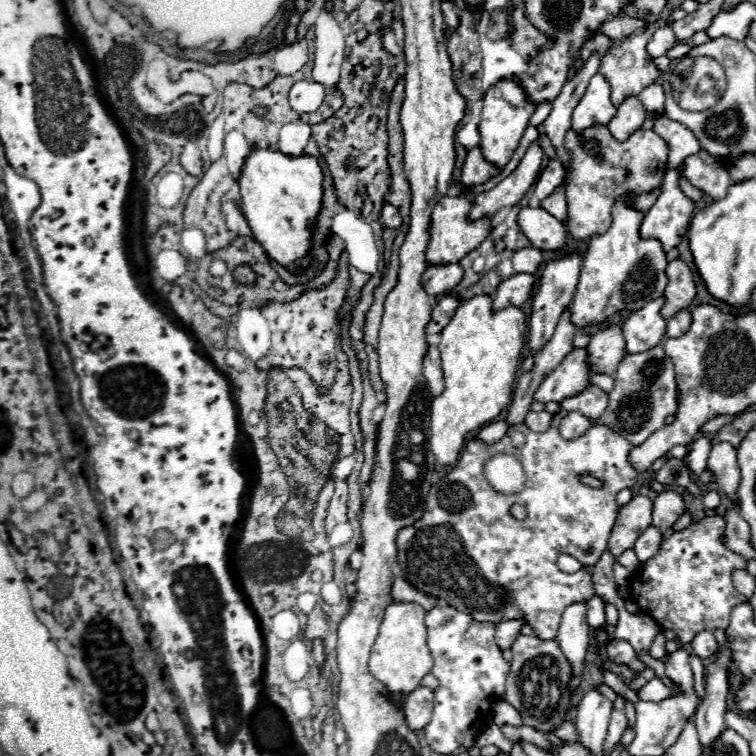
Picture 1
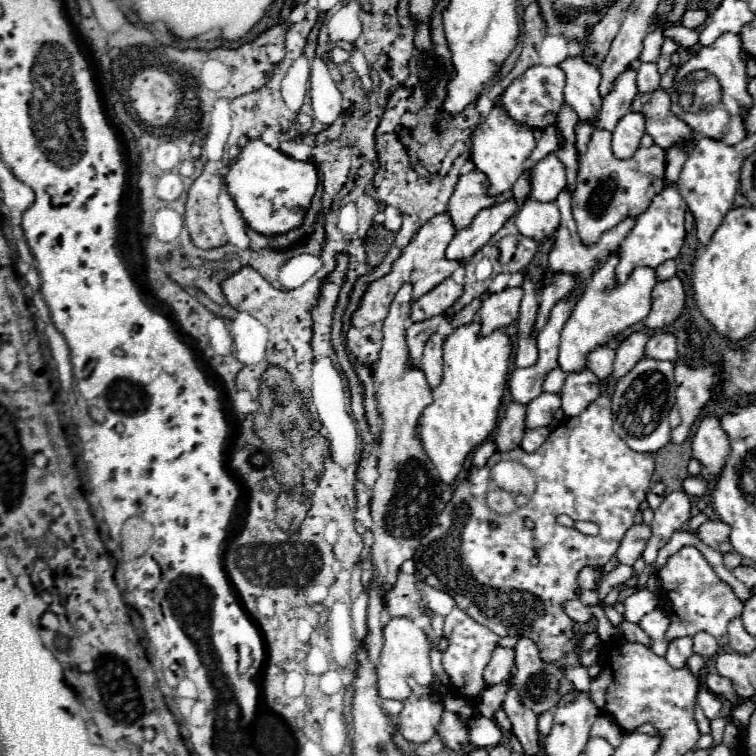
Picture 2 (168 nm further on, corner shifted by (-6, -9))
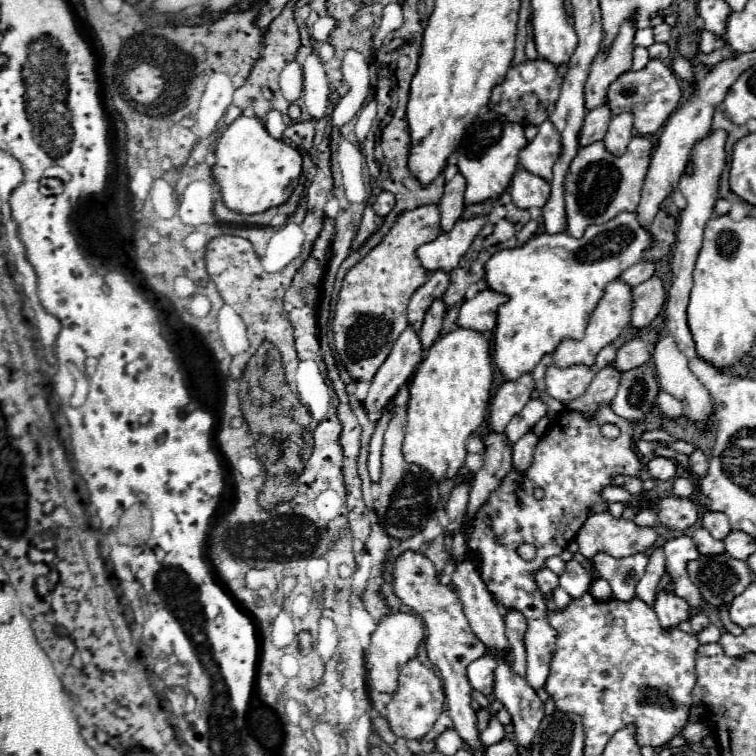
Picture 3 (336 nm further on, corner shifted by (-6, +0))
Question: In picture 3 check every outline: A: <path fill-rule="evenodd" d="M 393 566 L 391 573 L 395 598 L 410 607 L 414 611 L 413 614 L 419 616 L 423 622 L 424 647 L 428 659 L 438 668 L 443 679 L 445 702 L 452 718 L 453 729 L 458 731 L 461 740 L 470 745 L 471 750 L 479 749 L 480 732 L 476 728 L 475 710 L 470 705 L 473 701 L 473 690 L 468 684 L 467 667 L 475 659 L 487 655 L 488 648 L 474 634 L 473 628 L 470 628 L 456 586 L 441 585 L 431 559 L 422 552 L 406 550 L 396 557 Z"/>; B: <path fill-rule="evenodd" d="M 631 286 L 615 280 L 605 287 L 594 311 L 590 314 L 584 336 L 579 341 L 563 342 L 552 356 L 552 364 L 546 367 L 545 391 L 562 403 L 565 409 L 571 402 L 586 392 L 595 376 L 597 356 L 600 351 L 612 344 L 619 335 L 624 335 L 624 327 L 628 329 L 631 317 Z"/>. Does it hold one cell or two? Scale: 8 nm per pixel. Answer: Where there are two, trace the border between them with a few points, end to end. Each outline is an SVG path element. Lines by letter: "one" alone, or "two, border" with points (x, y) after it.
A: one
B: two, border (552, 364), (560, 368), (580, 366), (594, 369)

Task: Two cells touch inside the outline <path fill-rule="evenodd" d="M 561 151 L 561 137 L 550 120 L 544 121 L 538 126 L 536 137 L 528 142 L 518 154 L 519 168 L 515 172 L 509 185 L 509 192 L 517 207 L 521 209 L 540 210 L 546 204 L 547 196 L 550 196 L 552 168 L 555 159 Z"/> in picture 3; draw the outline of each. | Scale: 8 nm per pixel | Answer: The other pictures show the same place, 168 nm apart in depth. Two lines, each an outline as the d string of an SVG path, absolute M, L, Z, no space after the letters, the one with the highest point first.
M550 120L538 126L536 137L518 154L519 166L550 182L555 159L561 151L561 137Z
M522 166L517 168L509 185L509 192L517 207L521 209L540 210L550 196L551 185L549 182L530 173Z

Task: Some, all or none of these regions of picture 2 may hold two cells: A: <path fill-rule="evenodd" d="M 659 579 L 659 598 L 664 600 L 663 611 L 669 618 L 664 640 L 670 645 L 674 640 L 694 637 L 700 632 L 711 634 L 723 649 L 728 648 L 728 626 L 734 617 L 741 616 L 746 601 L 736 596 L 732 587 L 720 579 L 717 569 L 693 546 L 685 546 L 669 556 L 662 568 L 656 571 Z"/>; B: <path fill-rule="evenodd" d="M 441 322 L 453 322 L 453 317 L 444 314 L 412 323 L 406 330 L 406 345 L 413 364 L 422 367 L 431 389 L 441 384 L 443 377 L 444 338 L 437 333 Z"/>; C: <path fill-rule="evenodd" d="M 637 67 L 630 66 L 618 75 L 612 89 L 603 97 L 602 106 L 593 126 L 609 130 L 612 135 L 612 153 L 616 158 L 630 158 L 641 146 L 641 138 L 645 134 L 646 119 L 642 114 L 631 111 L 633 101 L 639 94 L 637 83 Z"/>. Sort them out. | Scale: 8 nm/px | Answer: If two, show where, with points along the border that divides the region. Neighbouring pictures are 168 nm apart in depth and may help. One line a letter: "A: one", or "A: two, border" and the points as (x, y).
A: one
B: two, border (436, 333), (424, 344), (420, 364)
C: two, border (630, 111), (617, 122), (612, 132)

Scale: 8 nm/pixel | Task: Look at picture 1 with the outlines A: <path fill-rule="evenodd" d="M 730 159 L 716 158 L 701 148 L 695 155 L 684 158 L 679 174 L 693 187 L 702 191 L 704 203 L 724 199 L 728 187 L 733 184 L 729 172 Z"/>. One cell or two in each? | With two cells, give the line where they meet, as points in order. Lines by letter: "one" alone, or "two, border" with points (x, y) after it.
A: one

